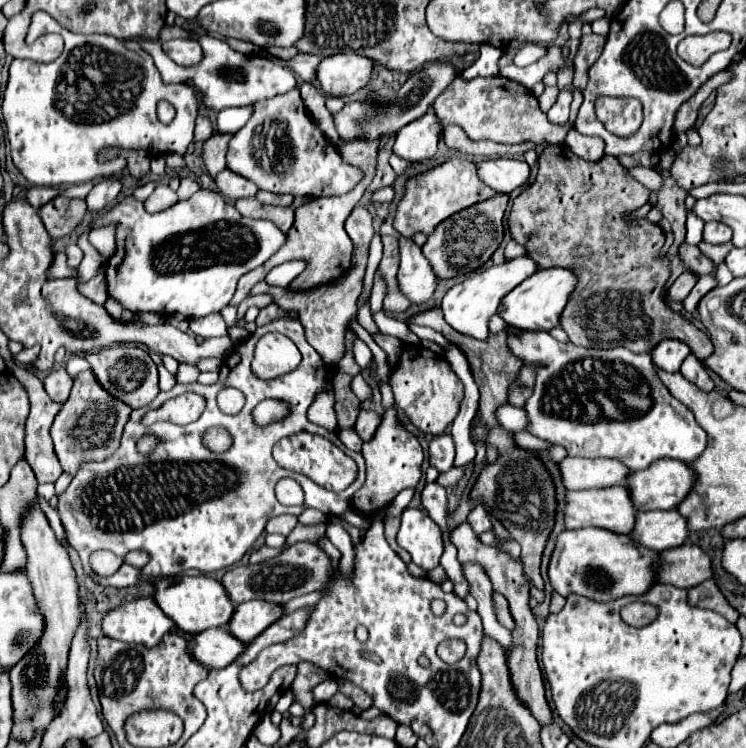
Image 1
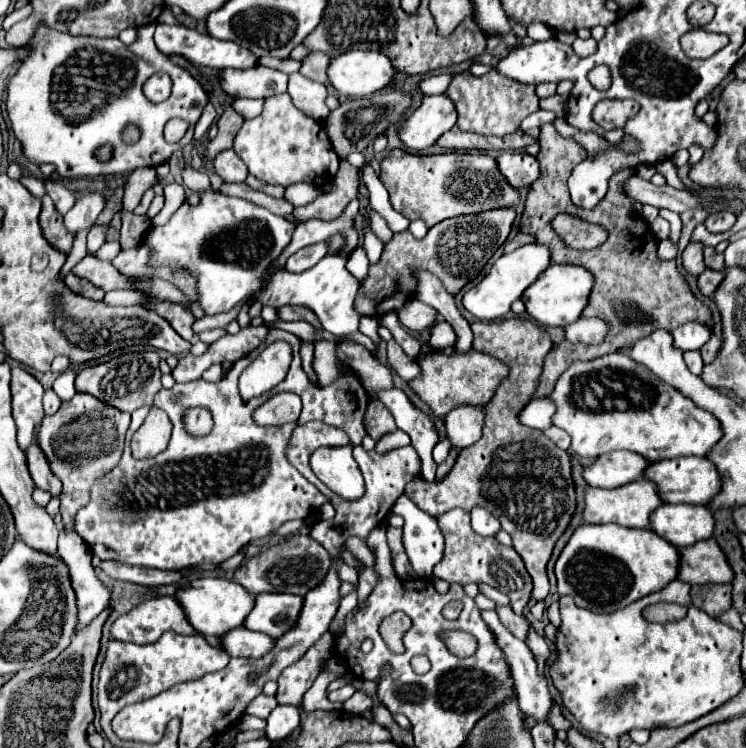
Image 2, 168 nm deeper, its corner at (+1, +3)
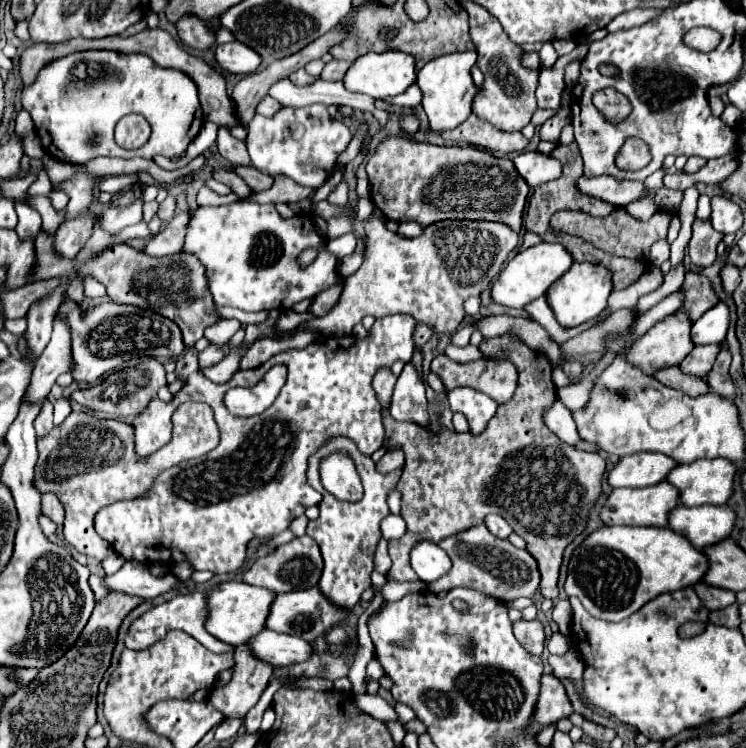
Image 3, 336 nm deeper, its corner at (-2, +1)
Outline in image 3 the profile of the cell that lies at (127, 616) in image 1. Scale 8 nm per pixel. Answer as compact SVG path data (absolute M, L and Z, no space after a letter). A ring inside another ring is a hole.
M192 592L192 594L186 594L186 596L176 596L152 610L148 610L144 616L140 616L138 620L132 622L130 630L128 630L128 636L126 636L126 648L132 648L132 650L146 650L148 646L156 644L158 640L162 640L166 636L168 630L182 630L190 636L194 636L200 644L204 644L210 652L216 652L216 654L222 654L222 652L234 652L232 646L228 646L226 642L220 642L218 638L214 638L212 634L208 634L208 630L204 628L204 622L208 618L208 596L202 594L202 592Z

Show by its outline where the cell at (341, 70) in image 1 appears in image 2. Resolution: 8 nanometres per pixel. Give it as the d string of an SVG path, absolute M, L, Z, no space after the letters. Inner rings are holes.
M349 50L331 60L327 68L329 84L341 96L365 98L385 88L395 74L389 58L381 52Z

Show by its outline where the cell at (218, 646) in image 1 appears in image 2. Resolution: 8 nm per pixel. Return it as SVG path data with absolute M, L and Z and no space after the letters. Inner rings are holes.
M233 628L219 640L221 640L221 650L225 650L229 658L239 658L239 656L259 658L273 648L273 638L247 628Z

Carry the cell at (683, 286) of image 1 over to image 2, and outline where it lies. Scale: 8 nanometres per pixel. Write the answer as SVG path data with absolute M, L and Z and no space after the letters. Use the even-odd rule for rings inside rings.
M691 242L691 244L683 250L683 268L685 268L691 276L699 276L699 274L705 270L703 244Z

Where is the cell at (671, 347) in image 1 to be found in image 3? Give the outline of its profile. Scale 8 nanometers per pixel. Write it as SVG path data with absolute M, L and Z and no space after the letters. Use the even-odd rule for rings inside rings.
M718 302L712 310L704 312L692 326L694 344L722 344L730 326L728 306Z

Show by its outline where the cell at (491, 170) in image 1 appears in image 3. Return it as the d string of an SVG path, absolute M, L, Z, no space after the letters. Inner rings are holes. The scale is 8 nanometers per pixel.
M528 150L520 152L514 158L514 164L530 188L552 182L552 180L560 178L560 174L562 174L562 164L556 158L542 154L538 150L536 152L528 152Z

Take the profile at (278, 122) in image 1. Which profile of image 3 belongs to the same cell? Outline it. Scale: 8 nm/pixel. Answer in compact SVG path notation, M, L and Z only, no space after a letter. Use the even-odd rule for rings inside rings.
M312 104L304 108L284 108L272 118L256 114L248 124L246 146L252 166L258 170L270 176L288 174L300 186L320 188L336 168L336 158L350 140L352 134L346 124L330 118L326 106Z

